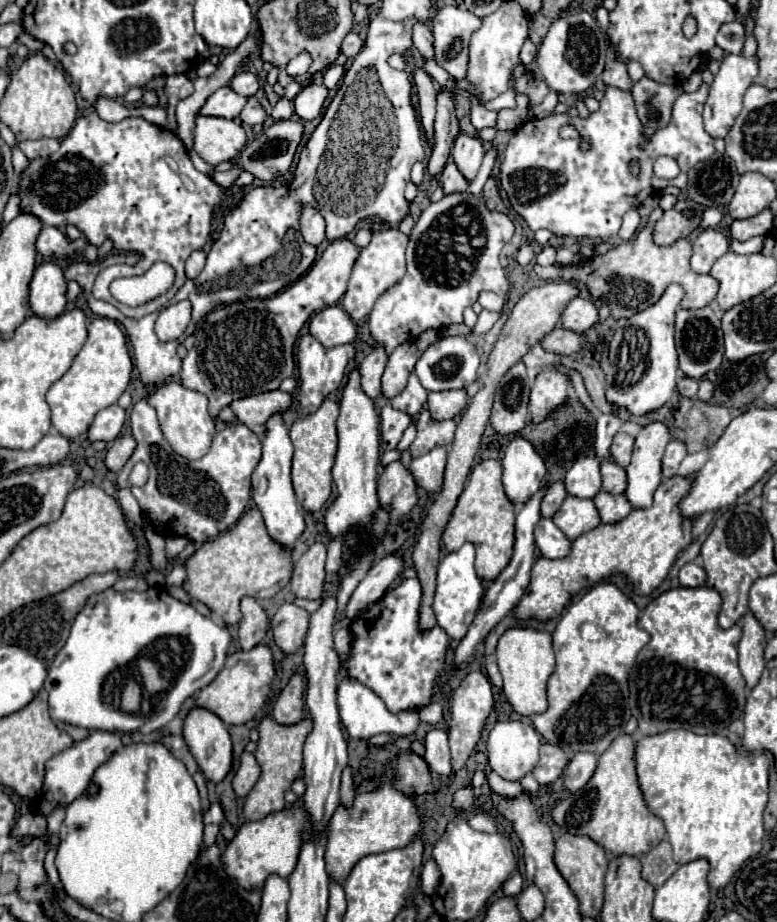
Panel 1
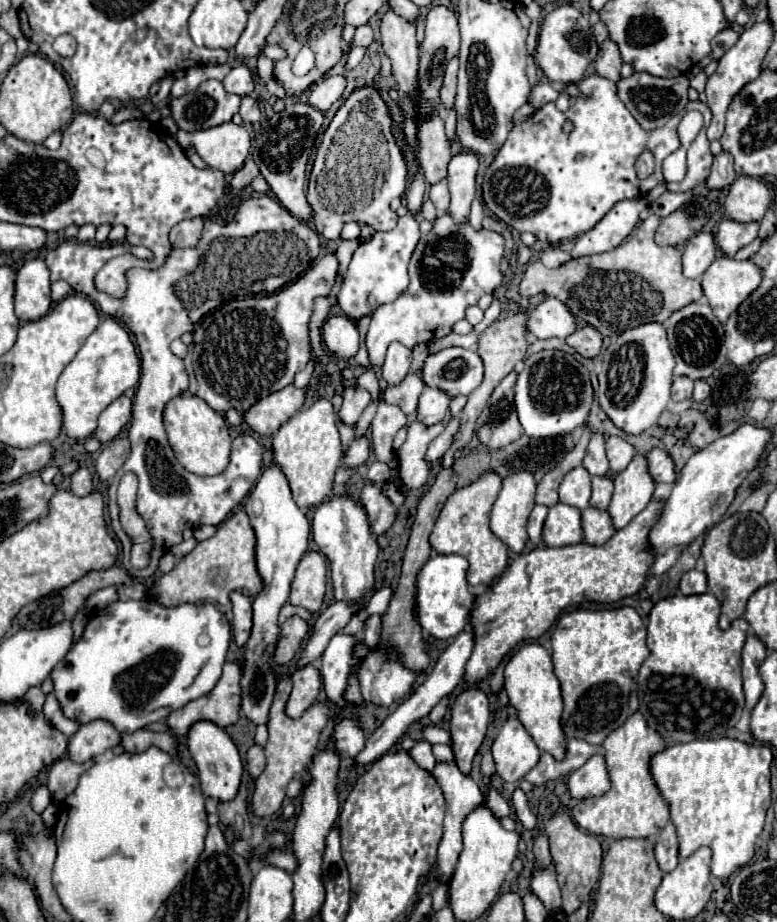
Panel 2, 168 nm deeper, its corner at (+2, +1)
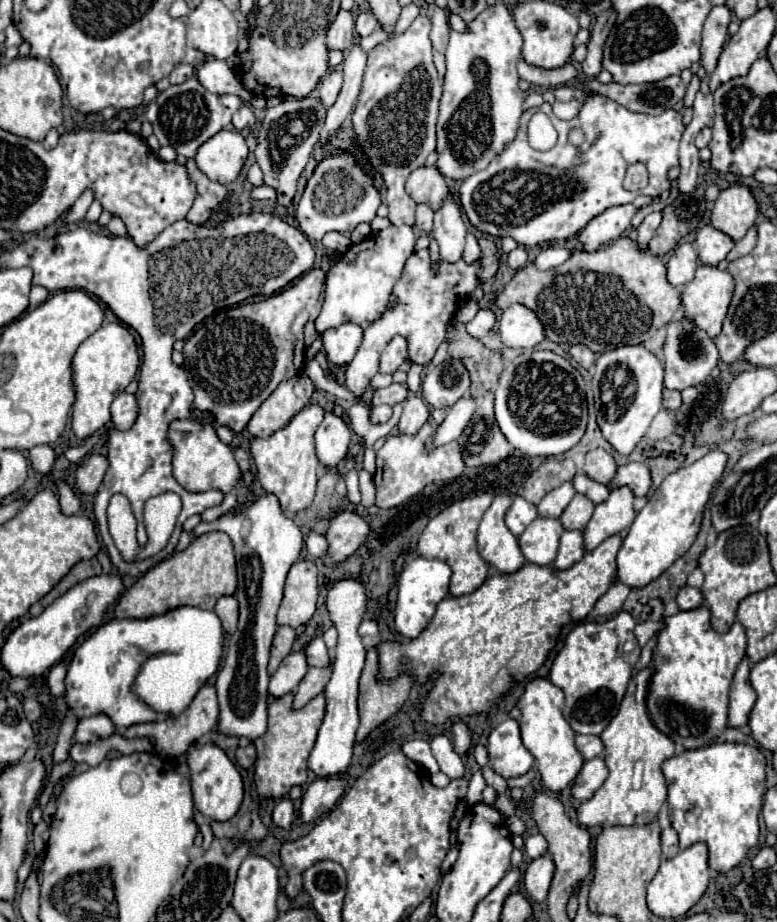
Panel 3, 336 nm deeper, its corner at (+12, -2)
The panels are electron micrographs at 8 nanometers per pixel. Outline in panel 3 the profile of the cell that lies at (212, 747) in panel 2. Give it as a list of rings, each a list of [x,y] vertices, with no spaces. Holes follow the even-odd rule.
[[[192,744],[188,748],[188,770],[190,770],[190,782],[192,782],[192,794],[194,794],[194,806],[204,816],[212,820],[230,820],[242,802],[244,786],[242,776],[236,770],[236,766],[230,762],[226,752],[218,748],[216,744]]]

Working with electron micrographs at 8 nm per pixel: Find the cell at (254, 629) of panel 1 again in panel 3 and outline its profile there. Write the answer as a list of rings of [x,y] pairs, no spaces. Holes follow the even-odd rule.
[[[222,596],[222,598],[218,598],[214,612],[222,620],[224,632],[232,636],[234,628],[238,626],[238,600],[234,596]]]

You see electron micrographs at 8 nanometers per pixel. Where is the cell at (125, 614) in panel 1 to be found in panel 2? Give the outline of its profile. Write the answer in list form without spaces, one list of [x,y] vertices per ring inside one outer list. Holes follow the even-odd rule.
[[[146,599],[146,607],[144,601],[116,601],[112,607],[98,611],[98,615],[90,619],[80,641],[74,643],[68,655],[54,667],[54,693],[66,717],[78,723],[104,719],[110,721],[120,734],[132,733],[160,721],[161,716],[162,720],[166,719],[172,711],[184,707],[188,701],[198,699],[214,689],[214,681],[221,676],[226,662],[228,645],[232,639],[230,628],[224,613],[216,611],[216,607],[210,603],[188,603],[168,609],[152,599]]]

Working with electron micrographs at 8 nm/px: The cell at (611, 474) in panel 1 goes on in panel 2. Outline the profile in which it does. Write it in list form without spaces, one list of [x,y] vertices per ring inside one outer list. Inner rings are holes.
[[[594,477],[592,479],[592,497],[590,507],[606,509],[612,499],[612,479],[610,477]]]

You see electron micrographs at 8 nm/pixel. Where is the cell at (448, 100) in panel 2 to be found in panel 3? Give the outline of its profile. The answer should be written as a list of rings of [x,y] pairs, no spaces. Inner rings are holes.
[[[436,8],[434,16],[432,16],[432,46],[434,46],[434,64],[438,68],[438,76],[444,78],[446,72],[446,44],[448,44],[448,34],[450,34],[450,26],[448,26],[448,16],[446,10]]]

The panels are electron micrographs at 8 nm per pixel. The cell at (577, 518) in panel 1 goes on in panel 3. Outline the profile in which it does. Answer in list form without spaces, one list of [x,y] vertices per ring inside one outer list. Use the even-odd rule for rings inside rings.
[[[536,518],[518,538],[524,558],[538,566],[552,564],[558,554],[558,540],[562,532],[564,528],[558,518]]]

